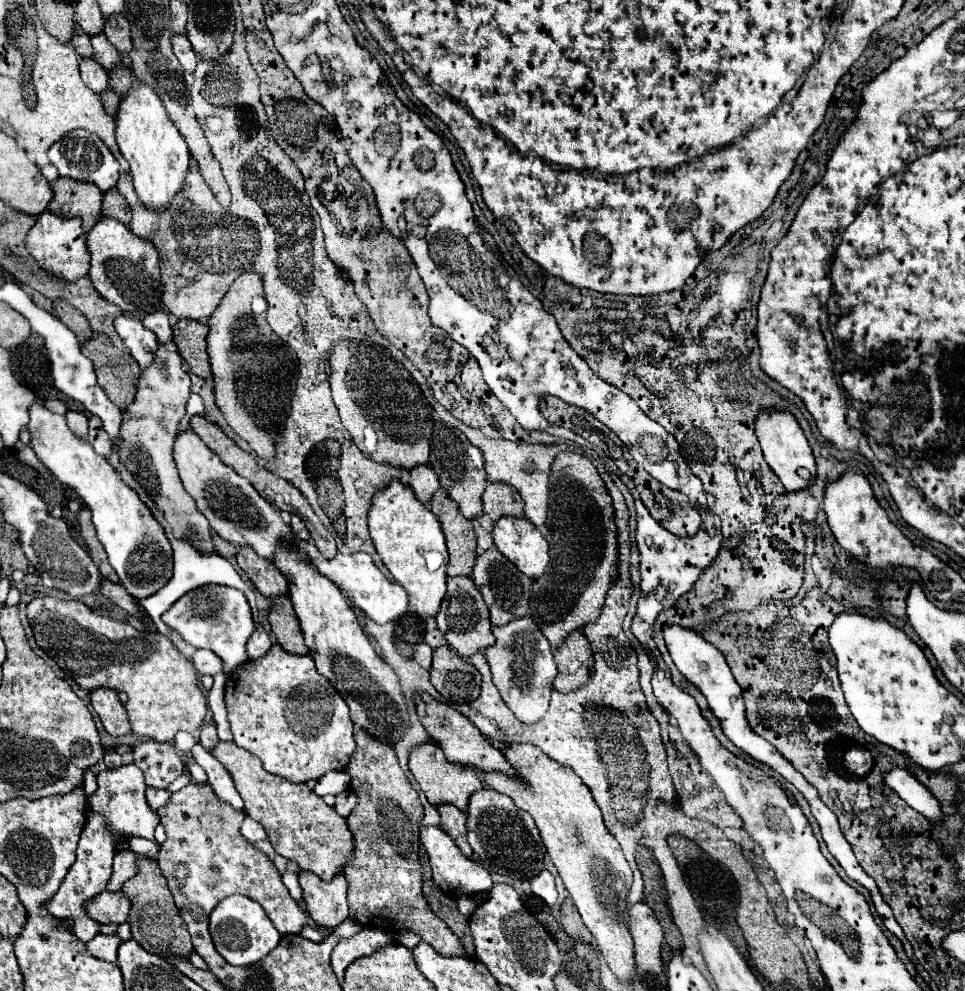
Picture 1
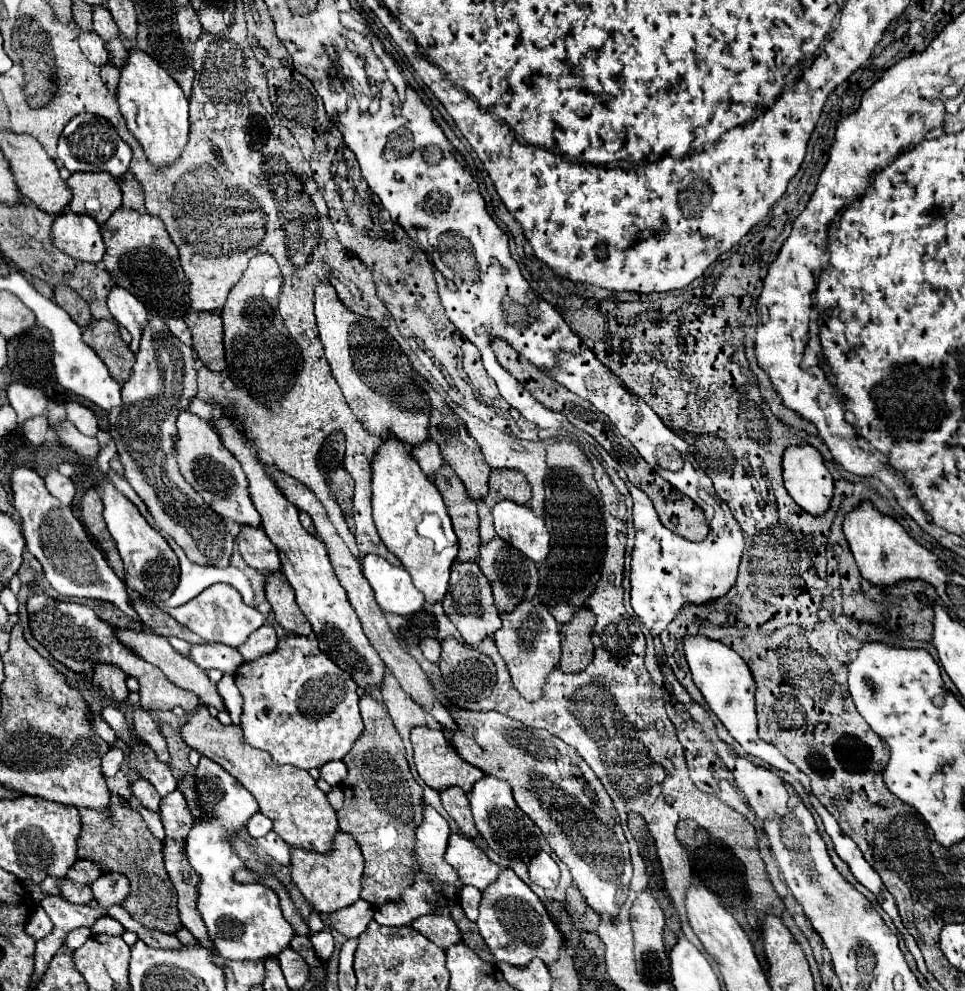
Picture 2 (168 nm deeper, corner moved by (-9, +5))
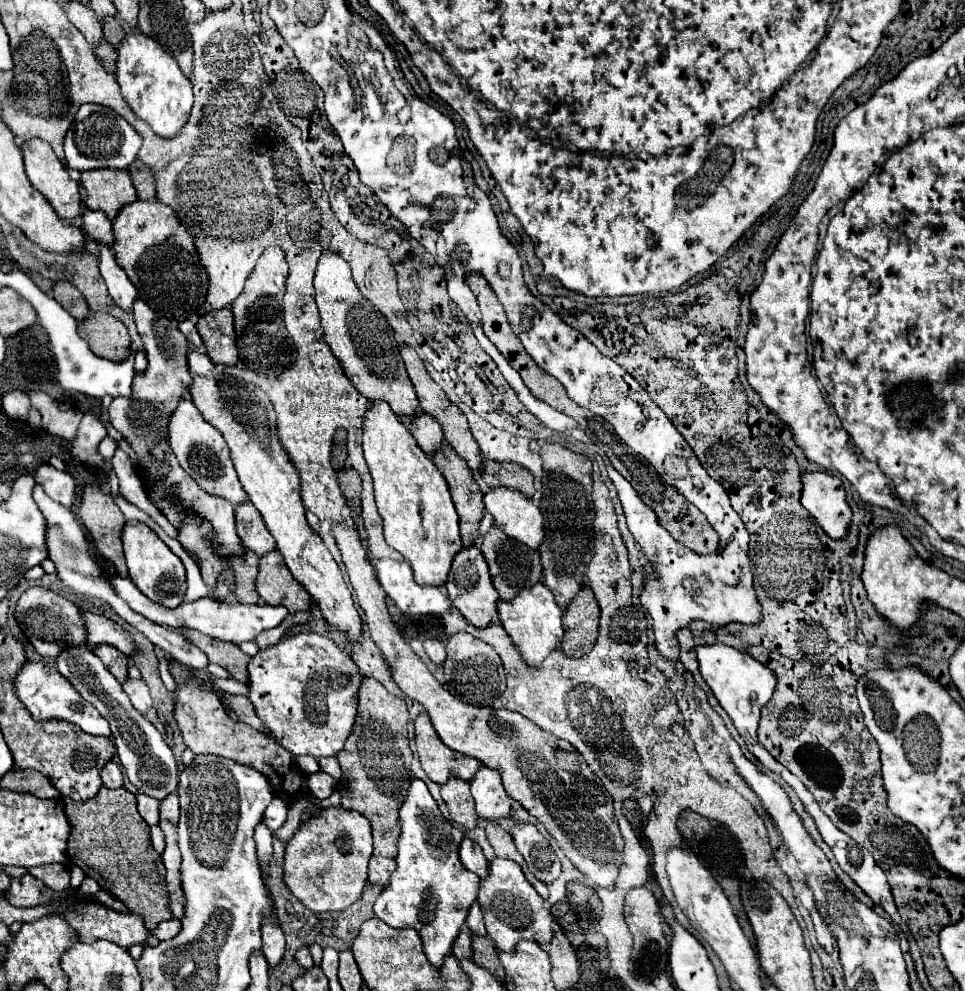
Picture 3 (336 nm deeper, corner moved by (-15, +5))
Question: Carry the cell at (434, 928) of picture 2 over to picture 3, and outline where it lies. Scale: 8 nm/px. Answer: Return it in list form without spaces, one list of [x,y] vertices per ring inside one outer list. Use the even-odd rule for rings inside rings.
[[[461,932],[453,944],[455,958],[469,958],[471,956],[471,936],[467,932]]]

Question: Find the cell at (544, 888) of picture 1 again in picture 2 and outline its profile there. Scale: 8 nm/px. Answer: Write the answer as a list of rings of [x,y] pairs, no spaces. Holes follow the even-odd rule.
[[[537,850],[537,854],[527,862],[529,868],[529,878],[539,884],[541,888],[555,888],[559,882],[559,866],[555,864],[555,860],[543,852]]]

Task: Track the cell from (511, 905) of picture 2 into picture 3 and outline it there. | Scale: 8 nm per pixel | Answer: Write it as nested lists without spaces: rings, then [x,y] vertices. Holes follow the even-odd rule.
[[[495,858],[489,866],[489,878],[481,880],[479,898],[483,918],[485,918],[485,930],[487,936],[495,942],[497,950],[513,954],[517,944],[521,940],[537,942],[539,946],[547,946],[553,940],[553,916],[549,914],[545,900],[537,894],[537,890],[527,882],[527,878],[521,872],[521,866],[513,860]]]

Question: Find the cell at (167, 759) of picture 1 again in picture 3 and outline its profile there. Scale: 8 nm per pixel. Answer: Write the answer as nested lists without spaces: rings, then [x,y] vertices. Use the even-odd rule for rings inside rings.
[[[129,678],[129,680],[123,684],[123,690],[127,692],[127,696],[129,696],[131,704],[135,706],[135,710],[137,710],[139,714],[147,716],[147,712],[149,712],[151,706],[153,706],[153,698],[151,698],[151,694],[149,694],[147,684],[145,684],[143,680],[131,680],[131,678]]]

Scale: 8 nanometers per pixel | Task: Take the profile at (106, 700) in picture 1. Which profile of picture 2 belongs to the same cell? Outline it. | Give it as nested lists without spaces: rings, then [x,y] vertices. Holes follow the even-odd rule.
[[[97,664],[93,670],[93,682],[121,704],[125,702],[127,692],[129,692],[125,686],[125,678],[127,674],[119,666],[113,666],[113,664]]]

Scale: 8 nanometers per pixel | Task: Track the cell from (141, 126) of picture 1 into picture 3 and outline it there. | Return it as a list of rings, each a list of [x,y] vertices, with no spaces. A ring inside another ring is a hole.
[[[127,34],[117,48],[117,82],[121,94],[135,112],[135,116],[151,126],[161,138],[175,138],[187,124],[193,108],[193,90],[189,78],[179,70],[177,62],[161,50],[161,46],[145,34]]]

